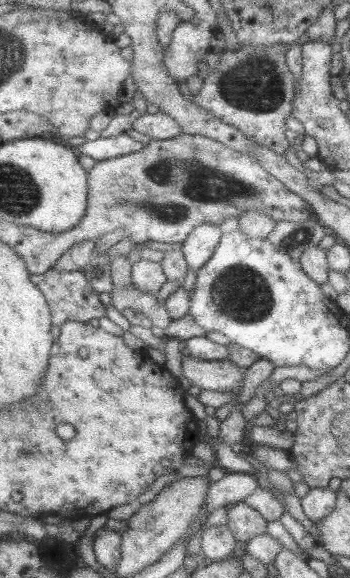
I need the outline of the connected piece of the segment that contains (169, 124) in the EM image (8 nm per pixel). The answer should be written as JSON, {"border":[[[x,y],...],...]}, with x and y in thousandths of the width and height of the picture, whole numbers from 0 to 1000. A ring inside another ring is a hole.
{"border":[[[463,192],[443,197],[417,196],[397,202],[377,215],[374,225],[380,223],[423,232],[429,240],[451,244],[506,239],[529,230],[517,211],[506,211],[494,201]]]}

